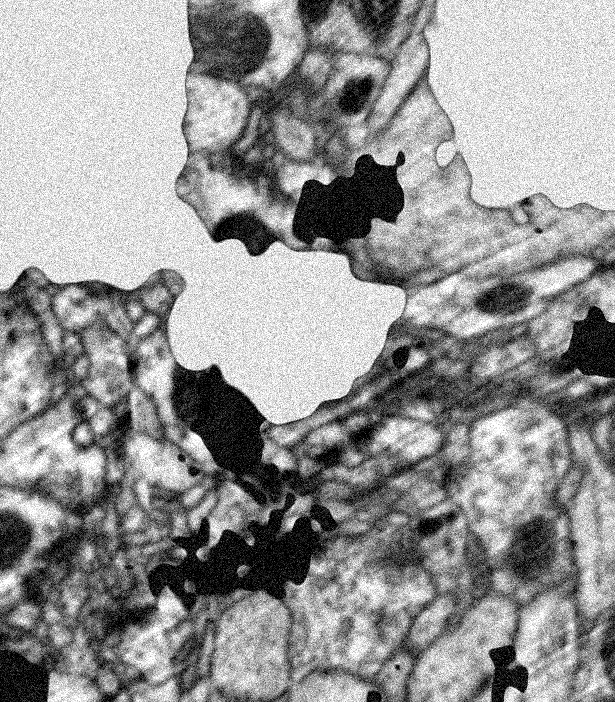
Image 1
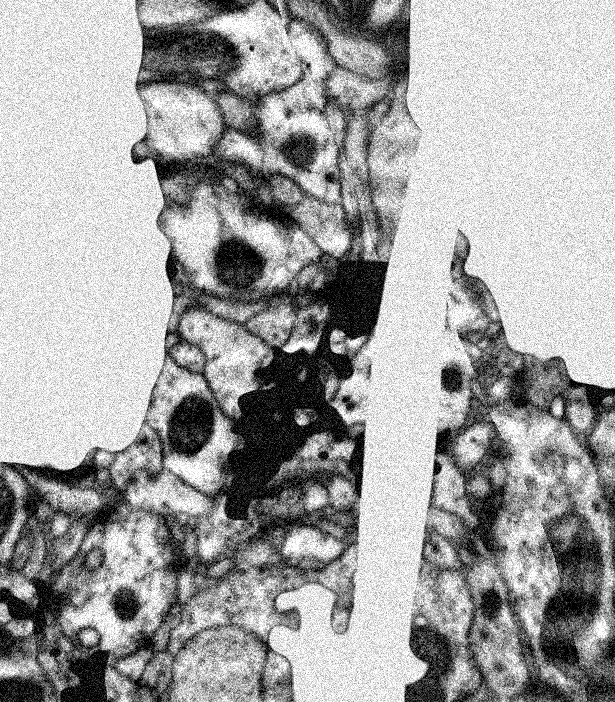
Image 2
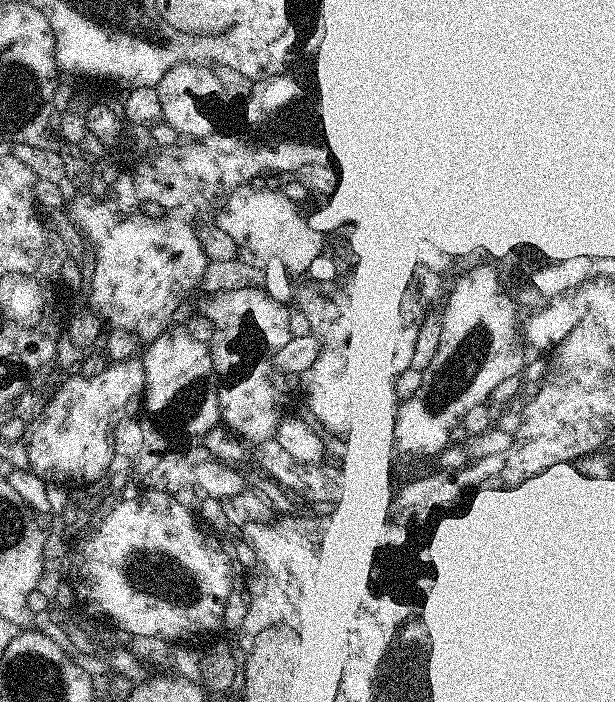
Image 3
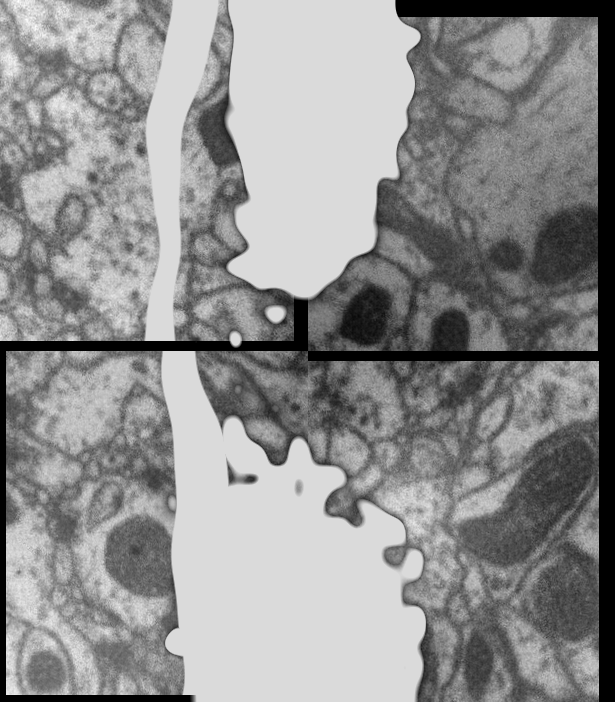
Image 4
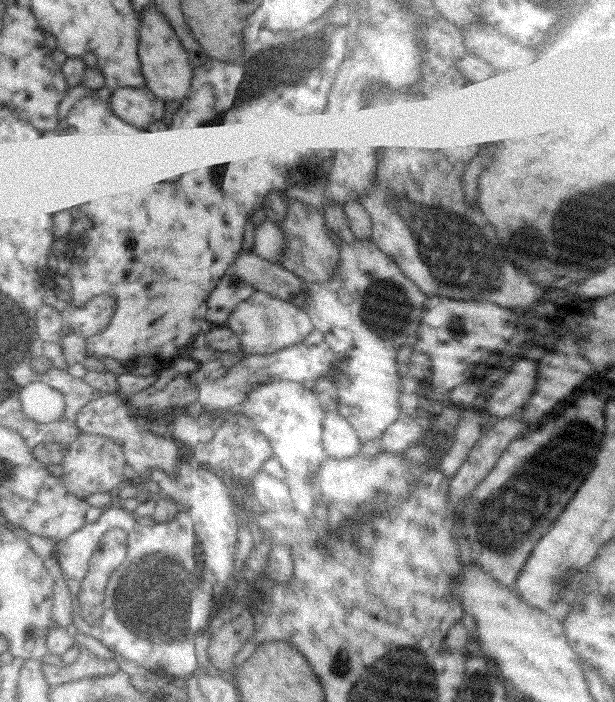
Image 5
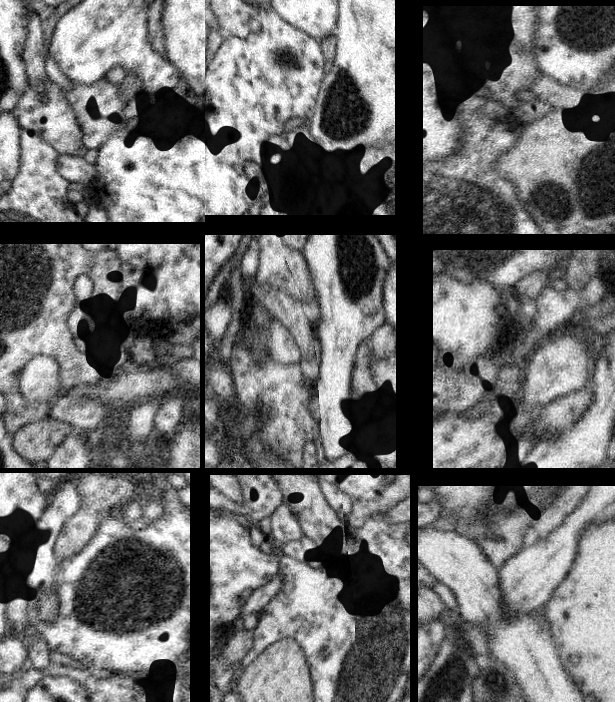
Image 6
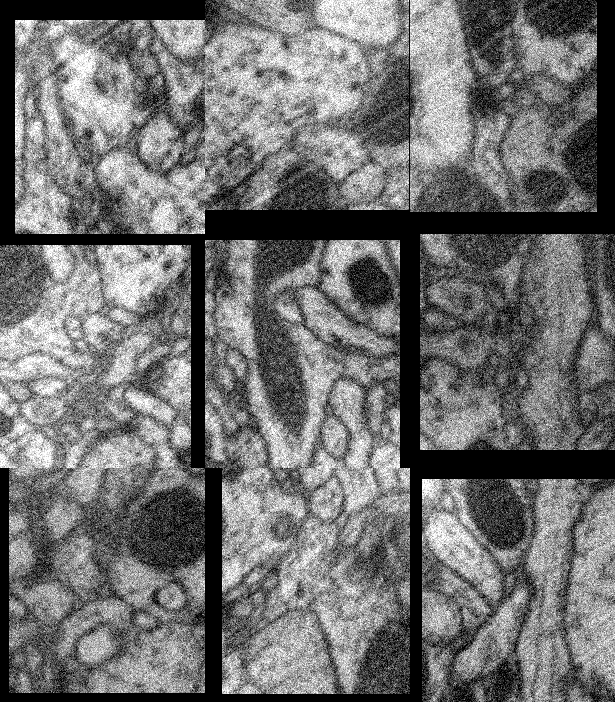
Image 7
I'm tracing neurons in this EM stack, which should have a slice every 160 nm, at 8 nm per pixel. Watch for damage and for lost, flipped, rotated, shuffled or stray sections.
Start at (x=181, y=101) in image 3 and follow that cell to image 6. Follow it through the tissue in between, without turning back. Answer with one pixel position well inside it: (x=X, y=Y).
(x=193, y=43)

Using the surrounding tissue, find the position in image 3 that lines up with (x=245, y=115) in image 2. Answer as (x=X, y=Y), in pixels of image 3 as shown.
(x=261, y=105)

